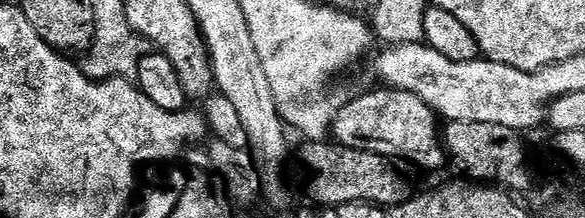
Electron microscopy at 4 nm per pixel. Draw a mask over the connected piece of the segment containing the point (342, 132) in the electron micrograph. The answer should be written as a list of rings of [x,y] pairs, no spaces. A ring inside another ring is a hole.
[[[377,87],[377,92],[364,92],[345,103],[332,122],[335,143],[347,148],[370,150],[393,161],[409,160],[420,168],[440,168],[446,164],[446,152],[438,137],[438,117],[418,94],[406,90]]]

